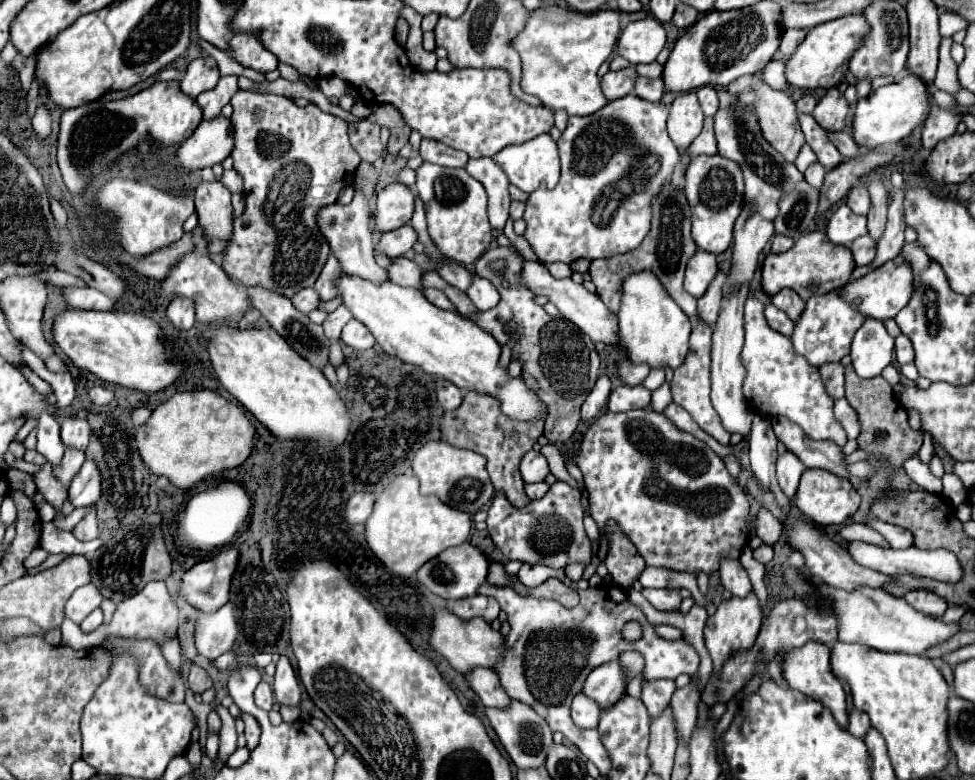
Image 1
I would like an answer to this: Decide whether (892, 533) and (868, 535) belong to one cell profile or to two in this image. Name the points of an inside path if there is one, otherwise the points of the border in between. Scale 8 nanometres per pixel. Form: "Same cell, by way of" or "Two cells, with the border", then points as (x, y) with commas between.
Two cells, with the border (866, 523), (867, 526), (873, 528), (875, 531), (883, 535), (883, 537), (888, 541), (890, 548)

